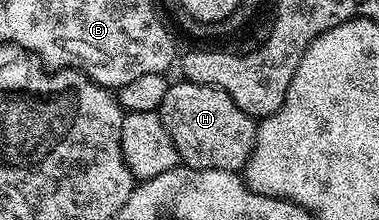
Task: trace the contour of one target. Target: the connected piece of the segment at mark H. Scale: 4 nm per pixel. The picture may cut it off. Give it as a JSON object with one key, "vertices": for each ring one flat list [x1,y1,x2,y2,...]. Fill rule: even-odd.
{"vertices":[[184,79,178,83,168,83,158,114,165,130,169,130,169,138,173,138,173,146,177,146,180,161,193,168,238,173,247,164,255,145,256,117,247,116,225,90]]}

